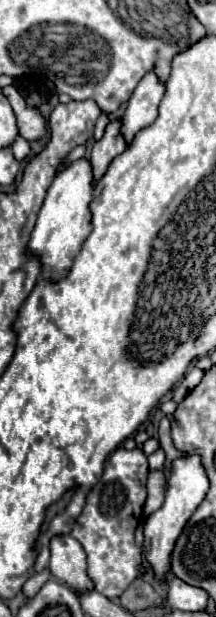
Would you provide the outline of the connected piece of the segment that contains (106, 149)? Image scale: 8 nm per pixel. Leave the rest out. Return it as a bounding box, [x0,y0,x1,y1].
[90,118,126,182]

